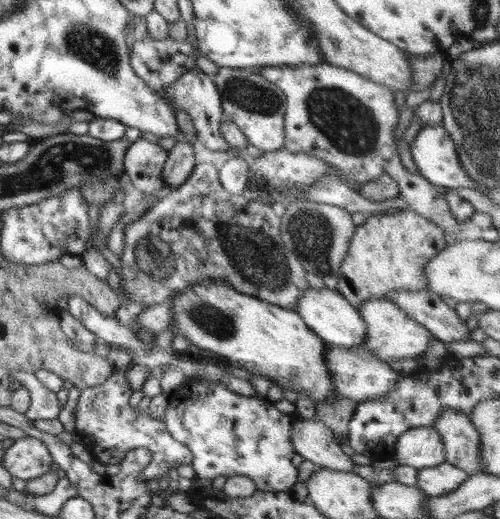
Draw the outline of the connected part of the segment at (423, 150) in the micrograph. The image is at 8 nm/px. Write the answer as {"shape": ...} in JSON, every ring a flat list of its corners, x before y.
{"shape":[[441,125,422,127,410,147,419,173,435,186,469,187,479,191,479,185,460,166,456,146]]}

